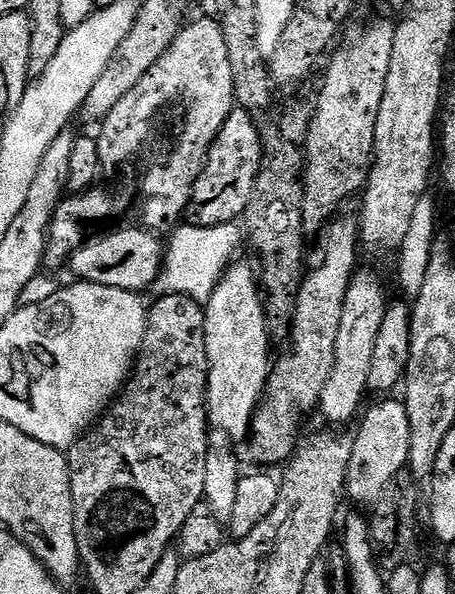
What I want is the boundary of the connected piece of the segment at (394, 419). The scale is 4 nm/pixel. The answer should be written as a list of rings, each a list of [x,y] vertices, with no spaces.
[[[383,397],[380,403],[371,408],[368,406],[358,420],[359,428],[353,431],[345,495],[355,503],[375,503],[378,499],[380,502],[386,496],[393,477],[408,466],[409,413],[402,398],[391,398],[395,397]]]

